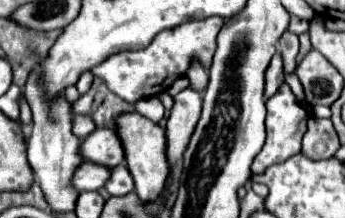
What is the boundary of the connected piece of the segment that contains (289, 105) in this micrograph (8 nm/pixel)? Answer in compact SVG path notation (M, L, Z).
M282 83L282 87L276 91L276 95L266 101L266 109L268 109L268 115L266 115L266 143L264 143L262 151L256 155L256 159L252 163L252 173L262 173L266 167L282 163L282 161L298 155L300 153L300 141L302 141L302 135L306 133L306 123L310 119L308 111L296 101L292 89L286 83Z

